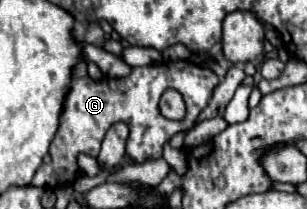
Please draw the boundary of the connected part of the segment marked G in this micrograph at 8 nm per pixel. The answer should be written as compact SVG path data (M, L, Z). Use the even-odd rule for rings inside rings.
M160 61L146 67L136 67L128 77L122 79L102 79L92 81L86 73L86 63L78 63L74 69L74 79L70 93L64 101L64 111L60 117L58 133L50 145L50 163L44 163L34 179L32 187L44 187L50 191L66 189L76 183L80 177L78 167L78 153L86 153L90 157L98 157L100 143L106 135L106 131L122 121L130 127L128 137L128 155L134 163L146 163L162 157L162 149L166 141L176 133L188 133L198 115L206 109L210 103L210 97L214 93L214 87L220 83L218 75L202 65L196 65L192 61ZM166 89L176 89L186 103L186 117L180 121L170 121L160 113L160 97Z

